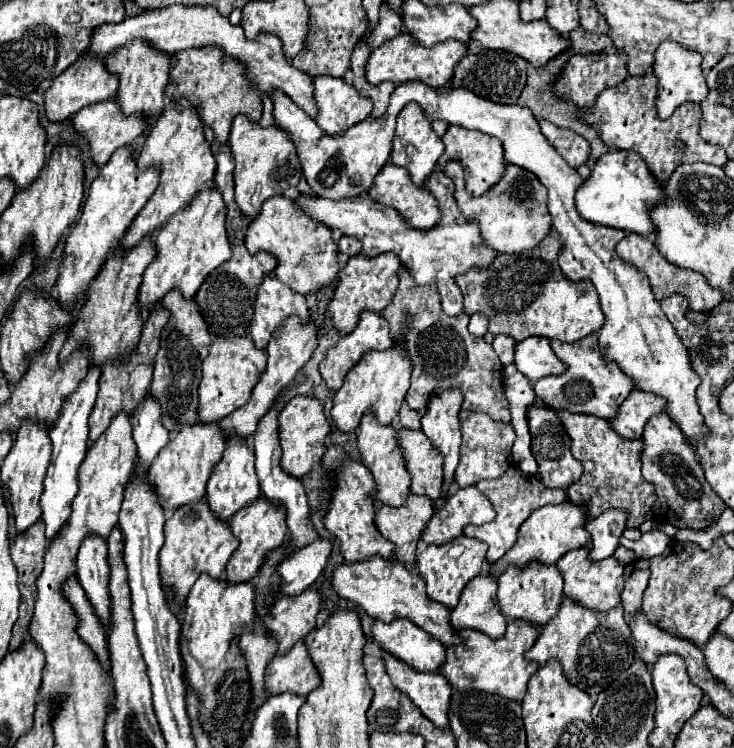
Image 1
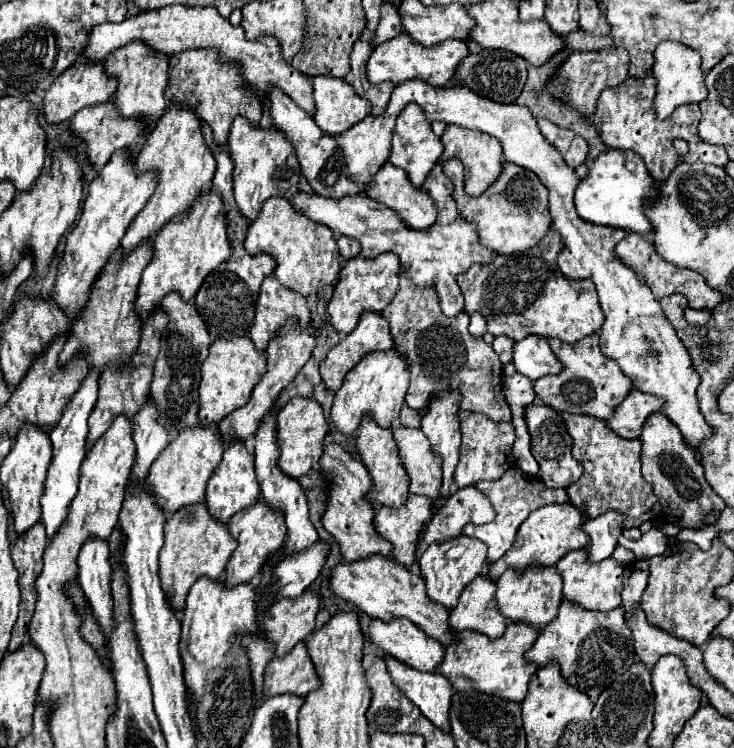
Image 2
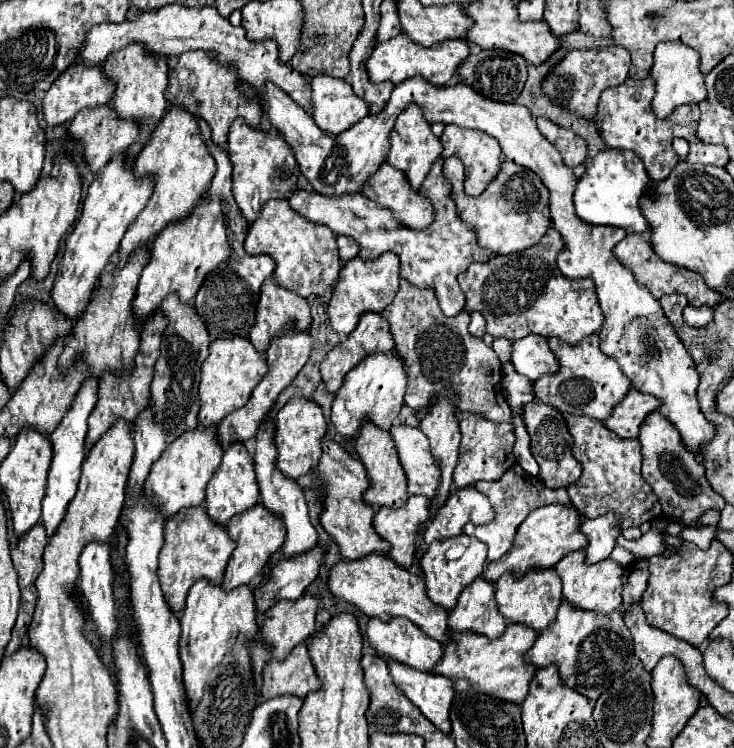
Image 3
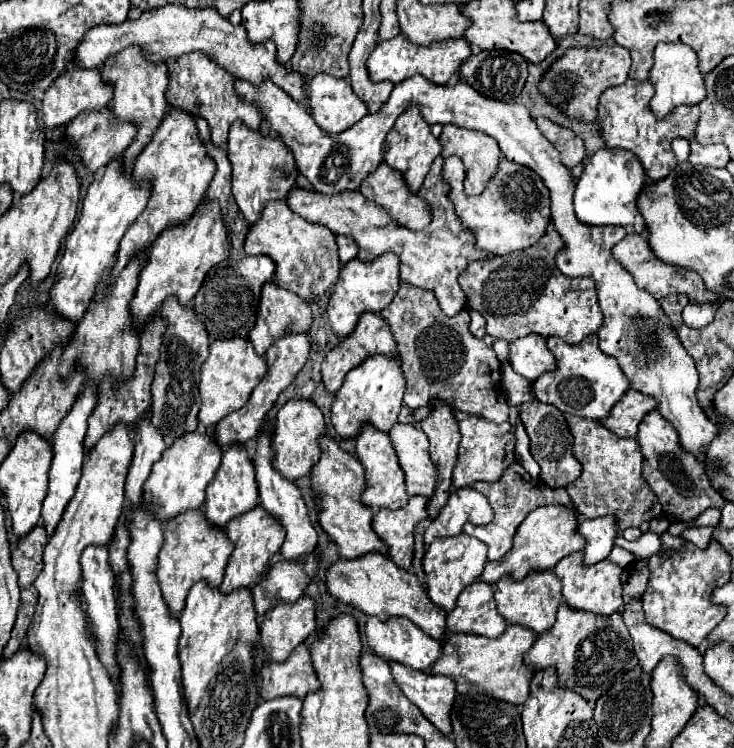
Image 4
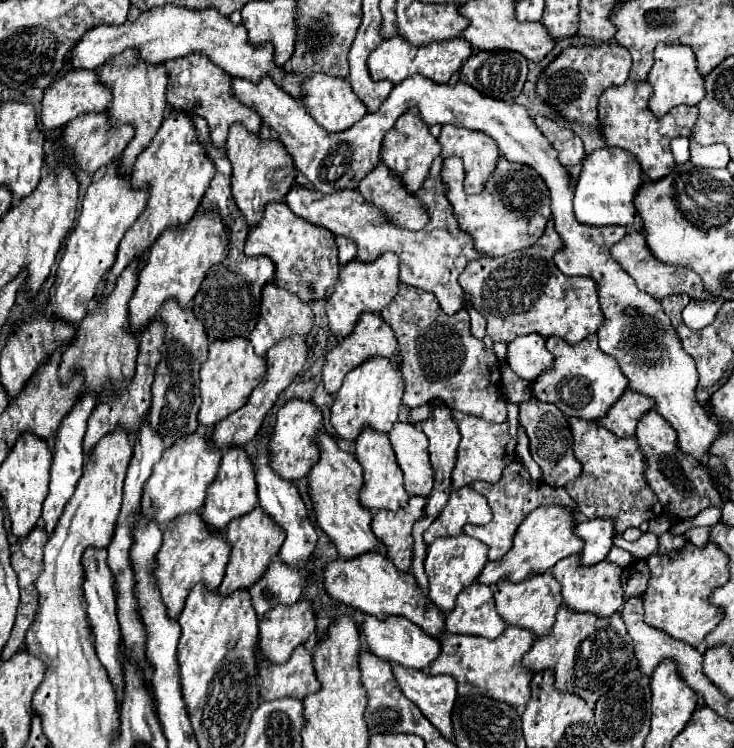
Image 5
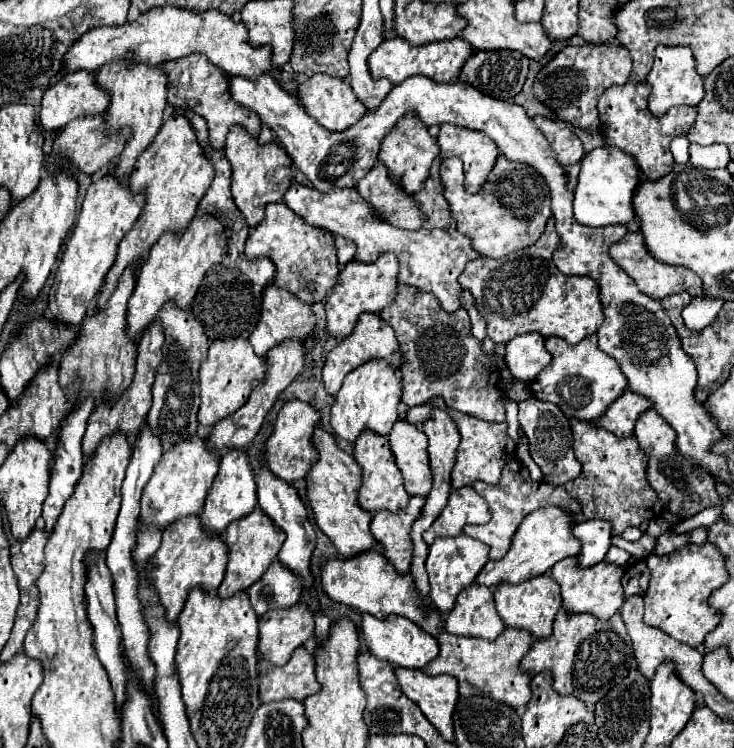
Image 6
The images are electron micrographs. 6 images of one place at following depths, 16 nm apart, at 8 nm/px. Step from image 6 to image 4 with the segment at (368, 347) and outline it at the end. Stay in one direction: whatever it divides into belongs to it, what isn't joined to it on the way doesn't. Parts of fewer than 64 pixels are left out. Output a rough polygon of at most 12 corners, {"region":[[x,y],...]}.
{"region":[[364,312],[322,362],[322,382],[344,376],[374,354],[398,356],[388,322]]}

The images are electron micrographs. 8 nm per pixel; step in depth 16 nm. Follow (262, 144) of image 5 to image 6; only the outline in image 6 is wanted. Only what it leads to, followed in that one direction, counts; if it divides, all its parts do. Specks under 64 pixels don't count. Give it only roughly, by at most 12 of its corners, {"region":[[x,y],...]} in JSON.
{"region":[[228,132],[232,198],[248,226],[292,184],[292,158]]}

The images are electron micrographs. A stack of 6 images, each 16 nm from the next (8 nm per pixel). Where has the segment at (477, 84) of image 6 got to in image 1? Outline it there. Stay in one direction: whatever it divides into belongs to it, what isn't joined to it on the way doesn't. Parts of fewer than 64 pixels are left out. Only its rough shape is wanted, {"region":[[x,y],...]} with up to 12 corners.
{"region":[[502,50],[470,52],[452,88],[516,104],[526,62]]}

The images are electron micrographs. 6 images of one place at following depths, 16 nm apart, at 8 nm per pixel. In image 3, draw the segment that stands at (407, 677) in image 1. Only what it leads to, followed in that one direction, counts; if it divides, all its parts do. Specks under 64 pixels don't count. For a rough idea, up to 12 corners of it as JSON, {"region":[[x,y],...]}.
{"region":[[386,660],[394,684],[450,732],[448,678]]}

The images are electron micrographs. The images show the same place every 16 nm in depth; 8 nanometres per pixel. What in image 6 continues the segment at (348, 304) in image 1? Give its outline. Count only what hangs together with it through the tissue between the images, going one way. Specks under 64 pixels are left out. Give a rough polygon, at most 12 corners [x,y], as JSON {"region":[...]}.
{"region":[[394,254],[342,268],[326,300],[328,332],[352,334],[398,292]]}

